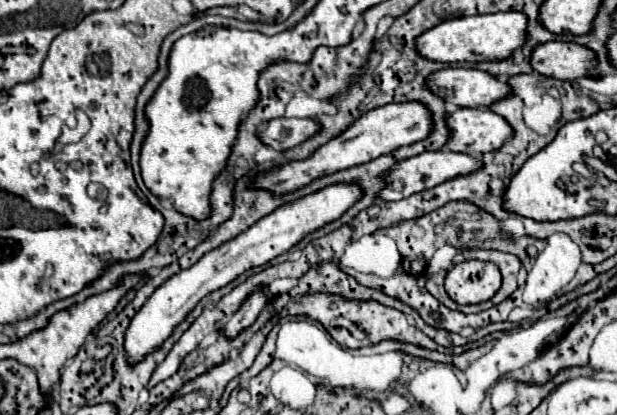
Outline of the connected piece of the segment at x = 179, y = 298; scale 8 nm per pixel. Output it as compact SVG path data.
M354 184L346 186L328 186L326 190L314 192L310 196L304 196L302 200L284 204L276 208L272 214L260 218L254 226L250 226L246 232L238 234L236 238L224 242L222 246L206 252L194 266L180 270L170 280L166 280L142 306L142 310L132 318L128 330L126 330L126 354L130 354L130 362L142 360L146 354L156 350L174 330L182 318L210 292L226 286L236 276L240 276L244 270L250 270L254 266L262 266L282 252L288 252L294 244L298 244L308 232L318 230L326 222L332 222L340 218L358 198L362 196L360 188Z

